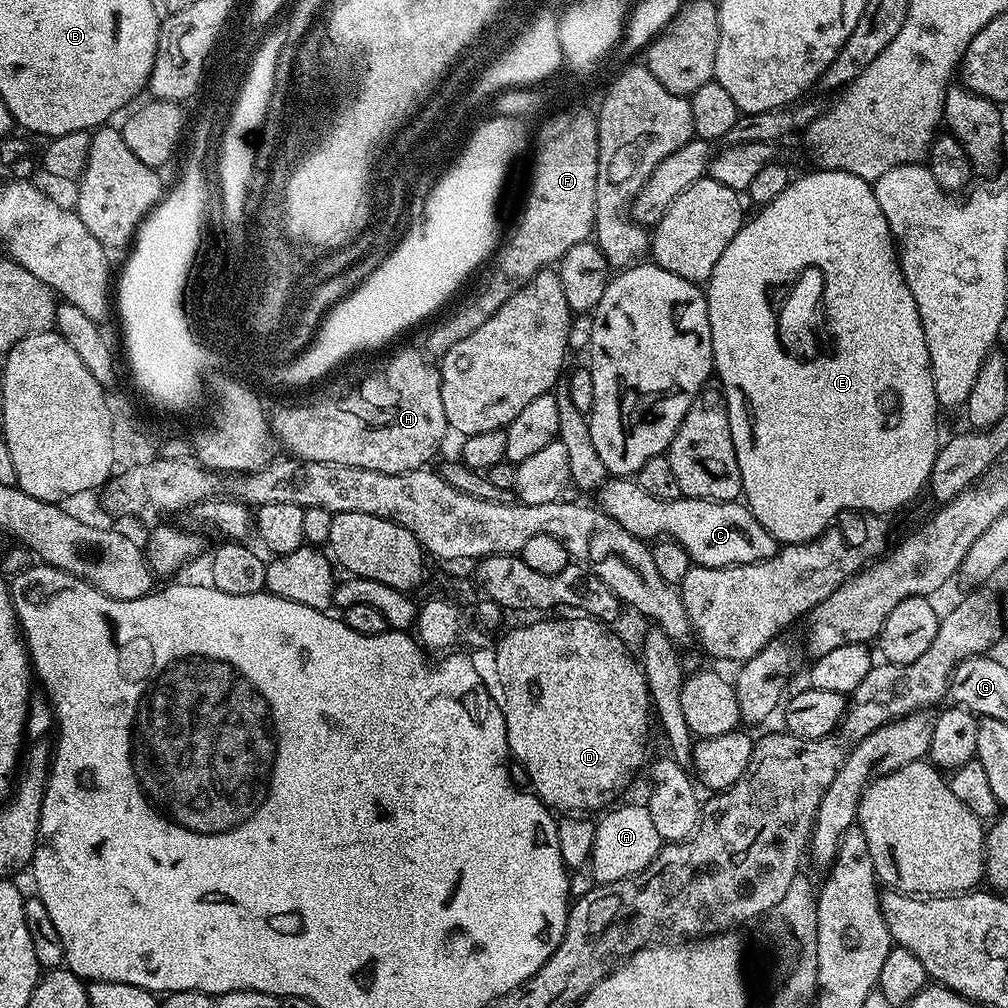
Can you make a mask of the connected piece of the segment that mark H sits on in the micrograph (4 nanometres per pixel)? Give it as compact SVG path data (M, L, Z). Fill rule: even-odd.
M404 348L388 360L377 376L368 376L357 392L341 400L324 400L321 404L300 404L297 408L280 408L270 416L272 435L284 443L285 453L298 460L342 462L342 466L358 466L362 470L378 470L382 474L402 474L425 467L428 459L440 448L450 429L446 410L442 410L442 390L437 365L416 348Z

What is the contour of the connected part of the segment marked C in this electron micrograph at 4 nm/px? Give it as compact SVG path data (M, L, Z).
M609 478L598 489L599 507L618 526L630 530L630 534L640 537L645 542L655 541L664 537L676 541L686 550L693 565L702 568L729 568L732 564L753 564L768 560L778 551L778 542L754 518L752 511L740 502L725 502L722 500L694 500L681 498L679 500L663 500L654 498L654 494L646 494L646 490L638 487L632 478Z

